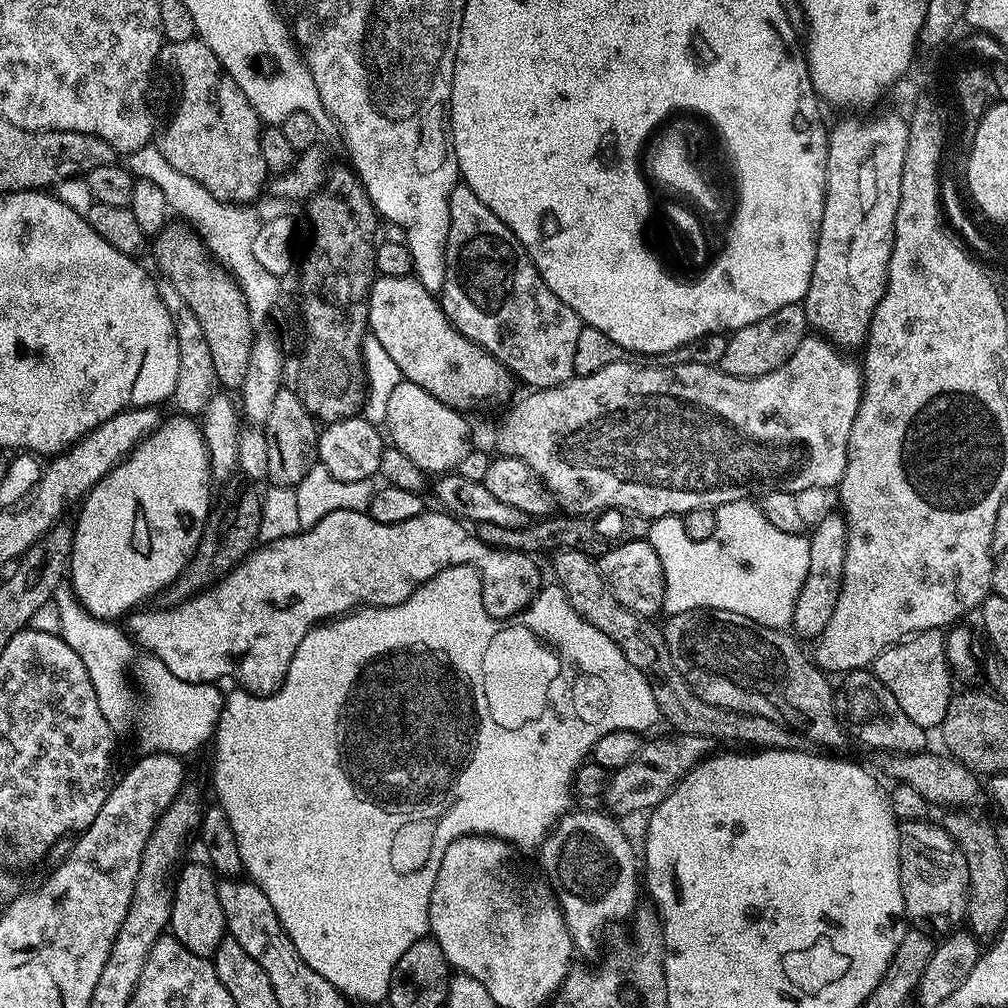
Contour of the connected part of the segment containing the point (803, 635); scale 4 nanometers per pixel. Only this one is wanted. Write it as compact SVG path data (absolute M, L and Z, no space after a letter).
M835 515L822 517L817 522L816 529L808 536L810 566L806 569L806 580L802 582L802 588L798 590L798 600L794 602L794 614L790 625L791 631L801 641L815 641L822 634L822 630L826 630L826 622L830 622L830 614L834 614L834 606L838 602L844 577L848 531L844 526L843 515Z

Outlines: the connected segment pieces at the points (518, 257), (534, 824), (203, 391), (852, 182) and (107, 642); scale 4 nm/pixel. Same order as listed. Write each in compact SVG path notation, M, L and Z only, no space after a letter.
M458 182L450 194L450 234L446 238L446 278L438 293L438 299L448 321L462 335L470 338L470 342L485 348L494 358L498 358L498 362L502 362L508 367L509 372L519 383L521 380L522 383L529 384L527 386L529 389L553 388L559 384L564 384L576 375L574 370L574 349L576 343L578 343L578 334L582 327L582 321L578 318L578 314L574 314L574 310L570 310L570 306L566 306L566 302L562 302L562 298L558 298L558 294L554 294L554 290L550 290L550 286L546 286L546 282L542 282L530 254L518 242L518 238L514 238L512 231L490 209L482 206L482 202L478 202L478 194L474 194L474 190L470 190L470 186L466 186L463 182Z
M475 564L450 566L446 570L434 574L434 578L430 578L421 588L414 590L414 594L410 594L410 598L406 598L394 606L386 606L385 608L360 606L339 618L321 622L308 629L306 638L302 638L302 642L298 642L298 650L294 650L294 658L290 658L290 666L284 684L273 696L252 696L243 690L235 691L232 693L229 691L224 697L224 712L216 723L214 737L216 757L212 760L212 788L216 791L217 802L220 803L219 811L228 819L228 829L232 831L234 849L236 848L241 862L244 863L245 870L248 871L247 879L258 885L262 894L269 899L270 906L274 906L274 914L284 928L284 935L290 938L290 942L294 946L294 950L298 950L302 962L306 962L306 966L310 970L314 970L322 978L326 978L326 982L330 982L330 986L334 986L341 996L349 1001L365 1000L368 1004L376 1004L379 1000L380 1003L387 1001L390 978L394 974L394 966L398 966L398 958L402 958L402 954L406 954L406 950L410 950L410 946L414 946L414 942L425 939L429 935L428 907L430 906L430 894L434 890L434 878L438 874L442 854L446 854L446 846L450 846L450 842L454 842L463 836L487 834L506 840L517 849L532 847L535 849L544 843L548 833L556 827L557 820L573 807L576 772L581 764L589 759L592 747L596 745L598 738L602 738L602 734L610 734L614 730L652 728L655 726L656 720L658 724L661 719L658 702L654 702L654 694L650 690L650 682L646 682L643 674L634 670L634 666L630 666L630 662L626 662L626 654L622 654L622 650L618 650L618 646L614 646L614 642L610 642L610 638L606 638L606 634L602 634L602 630L590 626L590 622L586 622L579 616L574 610L574 606L570 606L566 594L559 586L541 587L532 603L523 612L503 620L493 620L489 616L484 602L482 586L480 585L480 568Z
M161 279L158 283L158 294L170 314L170 322L174 322L174 334L178 342L178 382L172 391L171 403L176 404L175 411L182 416L193 418L203 417L210 402L218 394L214 361L210 359L210 345L206 342L206 334L202 334L202 325L199 324L194 310L186 306L182 294L170 286L170 282Z
M886 116L882 120L872 120L869 124L859 124L856 120L848 120L845 124L834 127L828 133L828 165L826 166L826 194L824 195L824 209L822 210L822 222L820 223L820 237L816 240L816 257L814 258L814 270L810 274L810 286L806 290L804 299L804 313L808 319L809 329L819 334L829 344L837 349L859 349L867 341L868 327L872 321L874 310L878 302L882 302L884 291L888 285L888 267L890 266L890 254L894 246L894 222L898 214L898 198L902 186L902 162L908 145L908 126L905 117Z
M61 586L55 592L54 603L60 611L59 636L66 646L82 658L82 666L90 674L90 682L94 682L94 694L98 694L98 706L102 710L102 718L110 722L113 732L123 733L130 725L130 665L134 659L134 644L126 635L125 629L119 623L110 620L100 620L91 616L87 608L81 606L76 593L69 587Z

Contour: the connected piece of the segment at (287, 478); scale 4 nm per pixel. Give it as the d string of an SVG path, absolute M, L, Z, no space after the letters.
M281 386L278 390L278 398L274 398L274 407L266 422L262 425L266 434L266 446L270 450L270 470L268 480L273 485L283 488L292 488L298 485L312 467L318 464L316 454L316 438L318 424L313 416L304 408L300 395L296 390L288 386Z

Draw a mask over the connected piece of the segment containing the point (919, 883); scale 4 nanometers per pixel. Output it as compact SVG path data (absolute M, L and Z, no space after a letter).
M931 819L916 820L900 820L898 827L900 830L900 885L902 886L902 902L904 903L904 911L907 919L912 922L920 922L916 920L933 920L938 927L943 930L952 930L957 927L956 924L965 919L968 910L968 883L970 882L970 870L966 866L966 854L962 854L962 850L956 845L956 840L949 834L939 823L931 824Z

